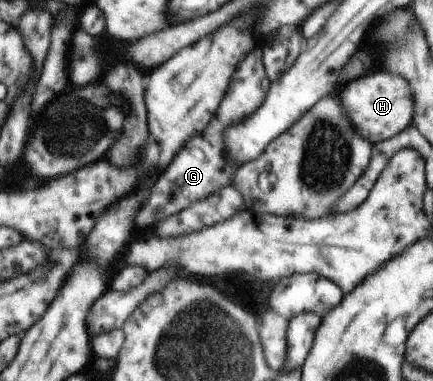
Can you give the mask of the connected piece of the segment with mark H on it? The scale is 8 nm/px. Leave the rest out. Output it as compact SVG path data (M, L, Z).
M381 71L361 76L343 86L339 100L358 133L372 144L398 136L415 120L415 92L410 82L397 73Z

